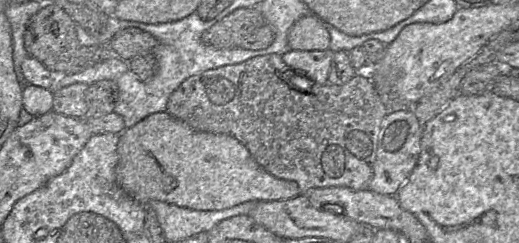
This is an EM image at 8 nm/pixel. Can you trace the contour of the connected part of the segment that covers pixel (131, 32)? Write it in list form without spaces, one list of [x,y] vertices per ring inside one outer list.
[[[137,28],[117,31],[110,40],[111,50],[124,61],[150,53],[157,45],[158,40],[154,36]]]

